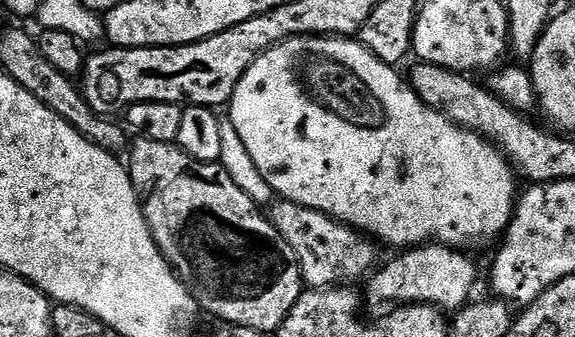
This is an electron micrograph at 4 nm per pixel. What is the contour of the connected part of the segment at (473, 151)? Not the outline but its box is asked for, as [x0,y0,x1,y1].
[228,35,520,249]

